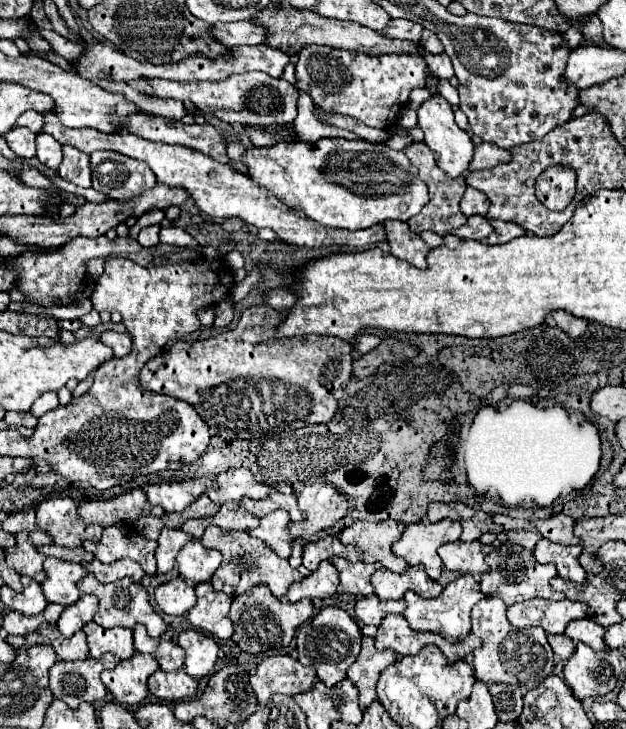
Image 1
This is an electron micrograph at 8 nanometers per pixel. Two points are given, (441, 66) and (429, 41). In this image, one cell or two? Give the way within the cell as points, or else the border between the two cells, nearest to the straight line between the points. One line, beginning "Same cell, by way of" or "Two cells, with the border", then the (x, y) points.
Two cells, with the border (420, 47), (424, 48), (426, 51), (428, 51), (428, 53), (432, 54), (441, 54), (443, 53), (443, 51)

